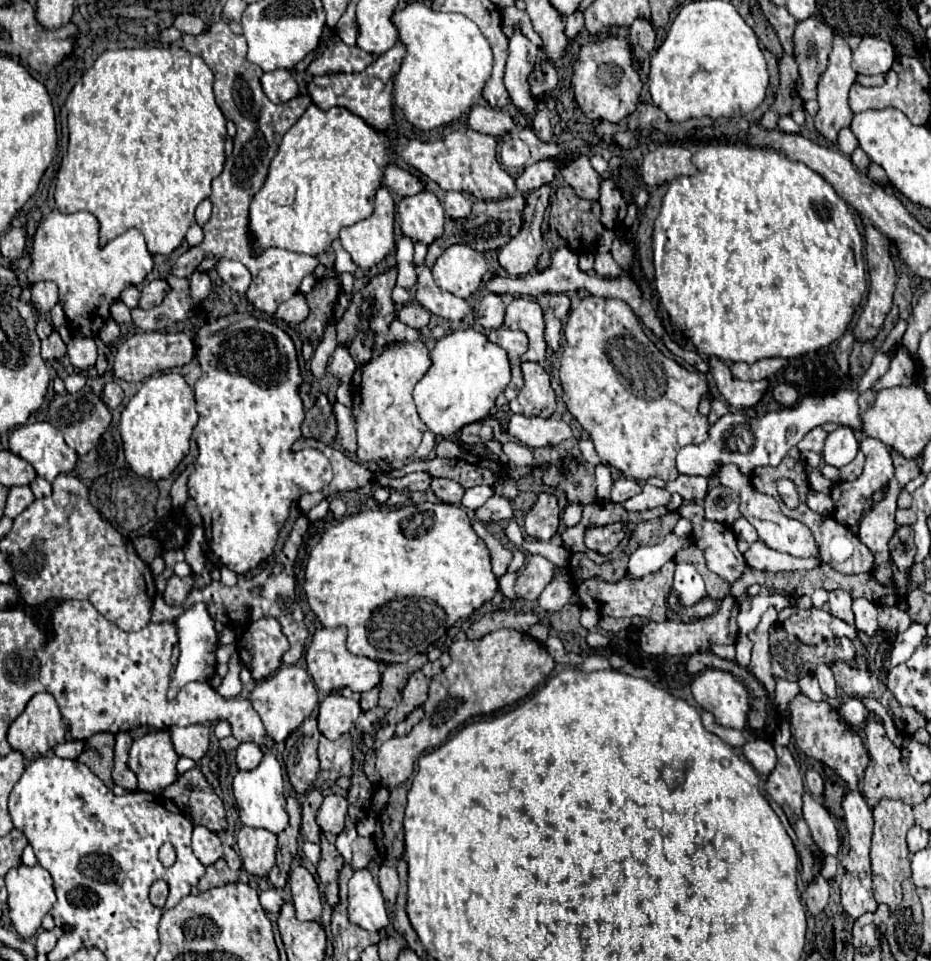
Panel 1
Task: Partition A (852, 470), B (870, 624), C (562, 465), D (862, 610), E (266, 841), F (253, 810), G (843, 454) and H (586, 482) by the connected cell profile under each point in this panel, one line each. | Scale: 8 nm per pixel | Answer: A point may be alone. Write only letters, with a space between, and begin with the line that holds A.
A
B D
C H
E
F
G

